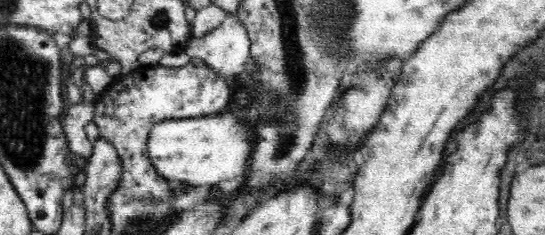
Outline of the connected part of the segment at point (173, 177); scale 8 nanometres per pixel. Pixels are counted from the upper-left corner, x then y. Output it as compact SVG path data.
M223 110L213 115L158 122L150 130L147 151L156 172L174 184L183 187L215 186L223 182L235 184L245 175L245 164L249 161L254 148L251 138L253 138L251 126L245 120L241 120L235 112Z

